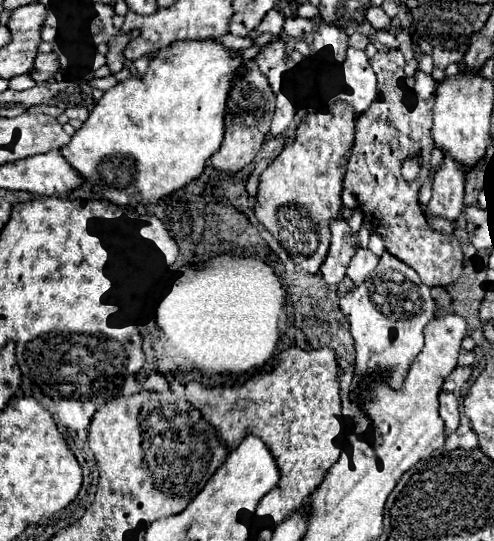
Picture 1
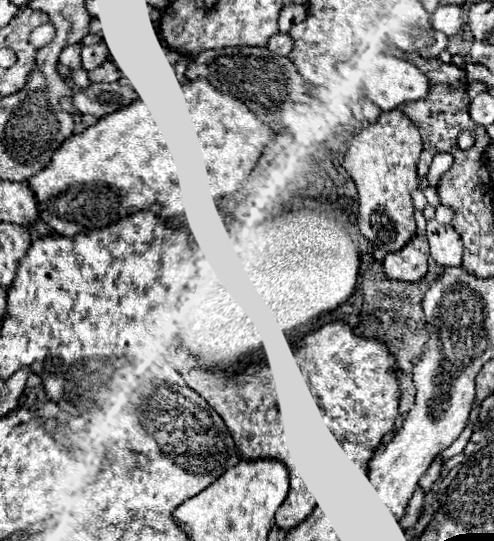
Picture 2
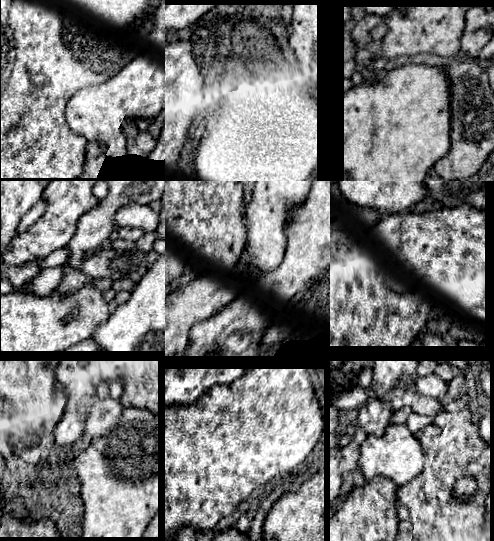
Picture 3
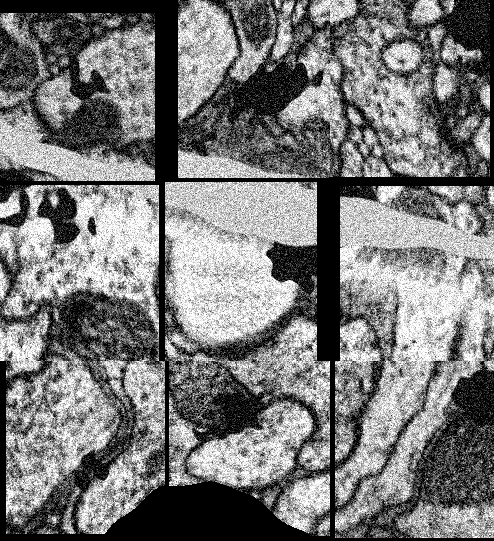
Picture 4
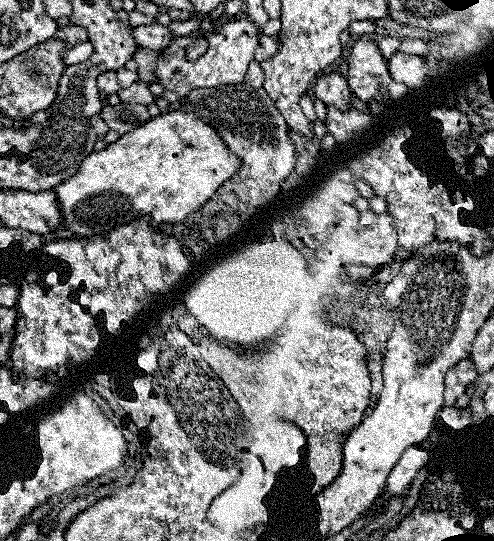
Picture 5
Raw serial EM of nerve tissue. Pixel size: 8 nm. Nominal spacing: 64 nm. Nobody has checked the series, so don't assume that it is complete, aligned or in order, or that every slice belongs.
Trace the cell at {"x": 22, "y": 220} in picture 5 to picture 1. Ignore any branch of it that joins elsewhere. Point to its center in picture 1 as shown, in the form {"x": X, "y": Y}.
{"x": 48, "y": 174}

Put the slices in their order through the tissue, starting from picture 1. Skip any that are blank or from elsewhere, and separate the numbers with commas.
1, 3, 4, 5, 2

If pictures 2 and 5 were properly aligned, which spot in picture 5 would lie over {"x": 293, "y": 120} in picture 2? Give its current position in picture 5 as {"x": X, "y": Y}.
{"x": 250, "y": 164}

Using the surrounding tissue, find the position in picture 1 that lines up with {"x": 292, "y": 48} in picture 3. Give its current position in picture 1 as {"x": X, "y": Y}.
{"x": 259, "y": 218}

